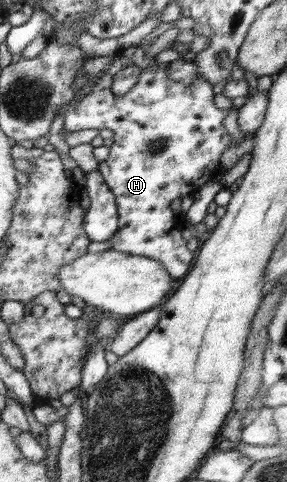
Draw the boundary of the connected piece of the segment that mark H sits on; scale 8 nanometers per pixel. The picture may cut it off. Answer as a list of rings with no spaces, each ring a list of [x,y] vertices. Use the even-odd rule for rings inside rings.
[[[138,47],[131,58],[124,56],[122,53],[109,55],[109,56],[97,56],[92,59],[88,59],[85,61],[83,65],[83,69],[81,69],[80,73],[77,73],[77,80],[73,83],[73,90],[75,90],[75,94],[85,85],[87,84],[92,77],[97,76],[97,79],[94,80],[94,87],[92,90],[86,94],[82,99],[79,99],[78,102],[73,102],[67,105],[61,105],[57,114],[64,116],[64,132],[74,132],[77,130],[84,129],[111,129],[115,134],[113,139],[113,145],[111,145],[111,153],[106,161],[100,163],[98,171],[100,175],[104,178],[105,184],[110,188],[112,193],[115,195],[117,201],[117,212],[120,218],[120,229],[117,231],[116,235],[112,237],[111,240],[107,241],[111,244],[111,248],[113,250],[121,250],[123,253],[128,254],[137,254],[143,257],[151,257],[153,259],[157,259],[157,261],[161,262],[161,265],[165,265],[165,269],[169,271],[169,275],[171,277],[175,277],[175,279],[179,277],[183,277],[183,275],[187,275],[189,270],[191,269],[191,265],[193,265],[193,259],[195,259],[195,255],[193,255],[193,251],[189,251],[187,247],[185,247],[185,239],[179,235],[179,233],[175,233],[177,229],[173,229],[175,227],[175,213],[171,211],[171,201],[175,201],[175,199],[185,198],[185,195],[191,196],[195,194],[197,189],[200,189],[213,175],[215,175],[215,171],[217,171],[217,165],[219,165],[219,157],[221,157],[221,153],[227,149],[227,147],[231,147],[231,135],[227,132],[224,125],[224,118],[226,115],[232,112],[232,110],[236,110],[238,112],[237,107],[231,107],[231,109],[217,109],[215,107],[215,103],[213,103],[213,89],[211,89],[211,83],[209,81],[205,81],[203,77],[196,76],[194,79],[190,81],[171,81],[169,77],[167,77],[167,64],[169,63],[157,63],[155,57],[146,58],[147,48],[149,47]],[[131,65],[137,65],[137,67],[141,67],[141,74],[139,75],[139,80],[135,83],[135,86],[129,90],[129,92],[124,95],[117,96],[115,93],[111,91],[111,85],[113,85],[113,77],[119,73],[119,70],[125,69],[125,67],[129,67]]]

